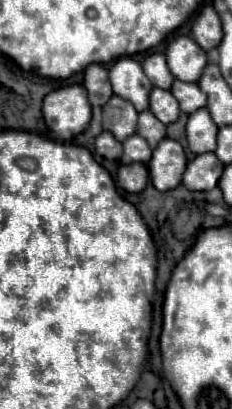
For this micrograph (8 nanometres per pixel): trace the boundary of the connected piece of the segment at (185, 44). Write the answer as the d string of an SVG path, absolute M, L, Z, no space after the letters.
M186 35L176 37L168 45L166 61L176 79L192 81L192 83L196 83L200 79L200 73L202 73L204 65L208 63L206 51L200 49L200 45L196 45L196 41Z

